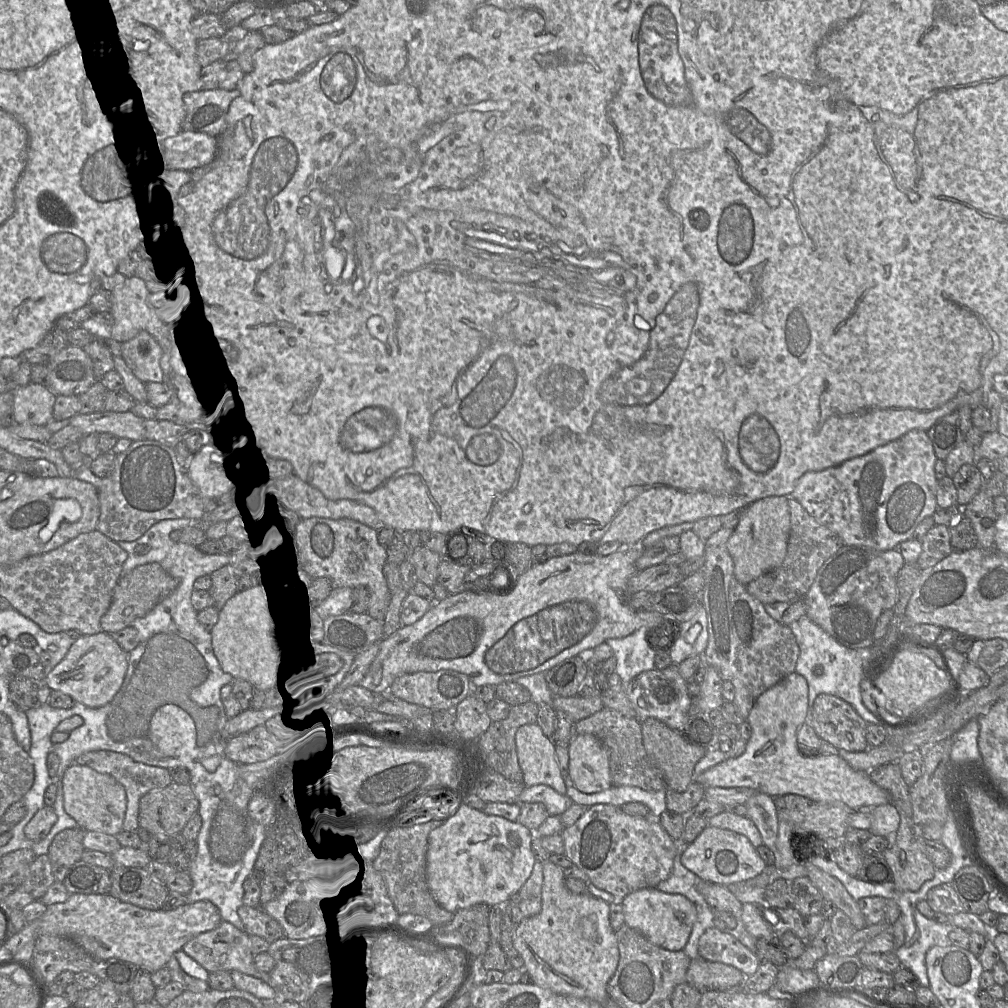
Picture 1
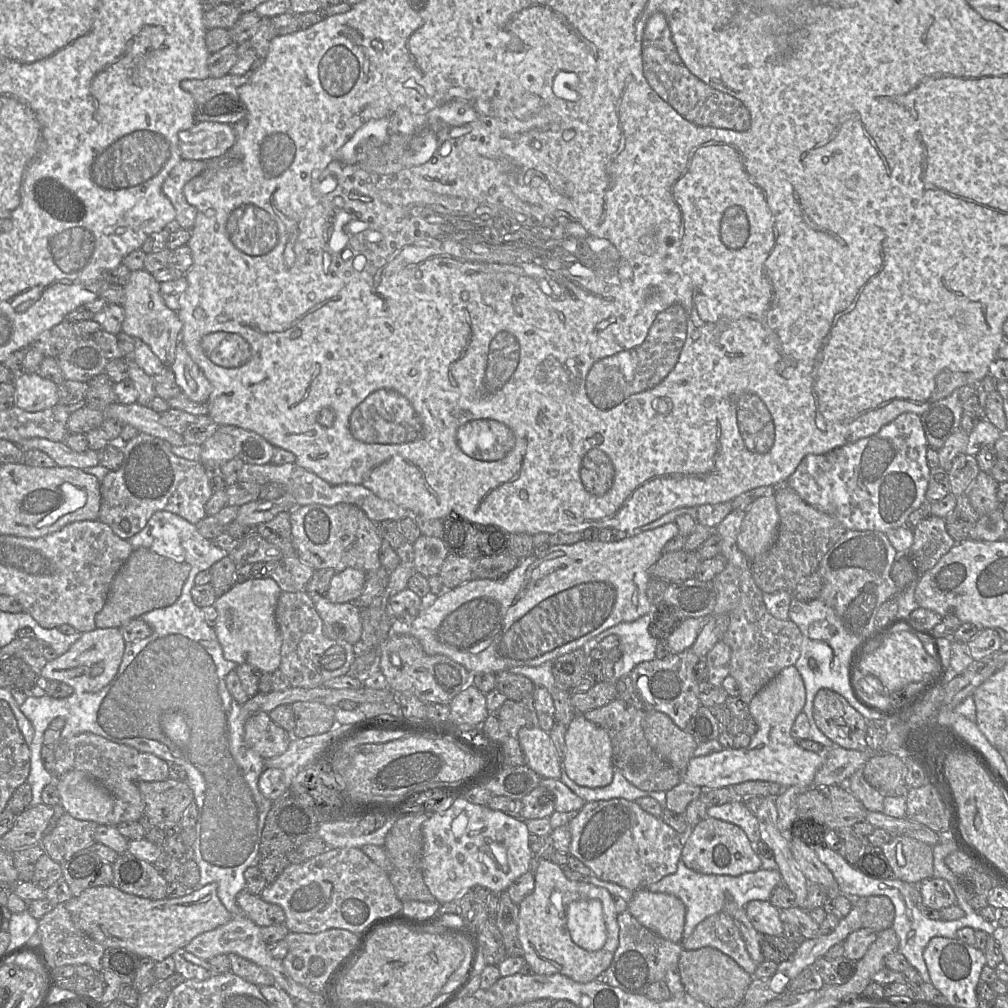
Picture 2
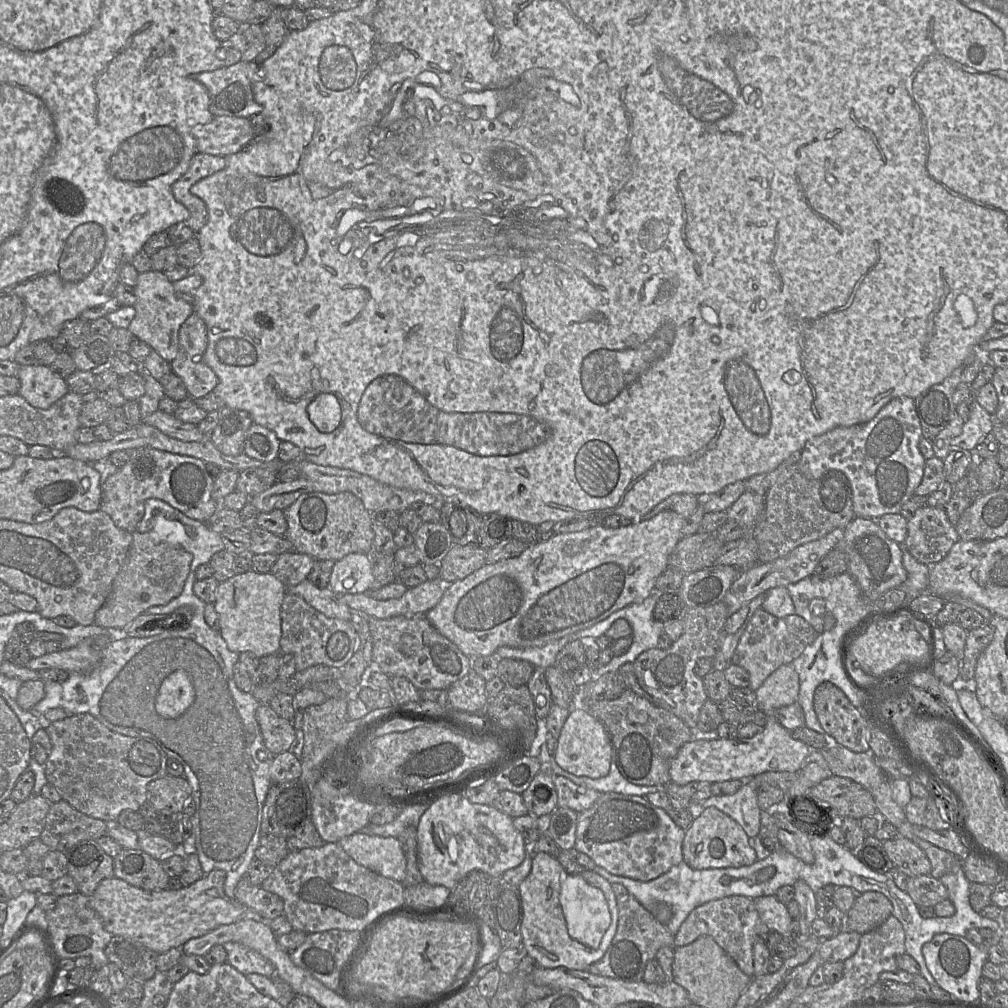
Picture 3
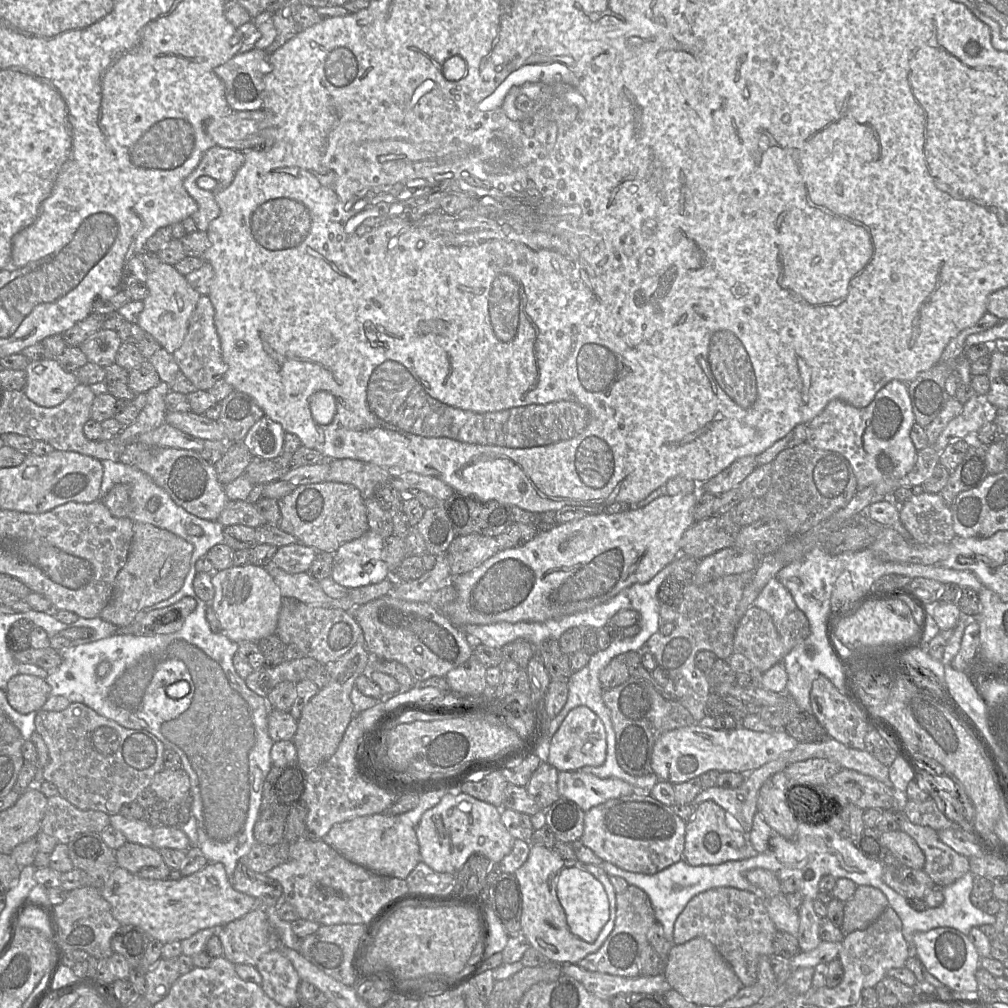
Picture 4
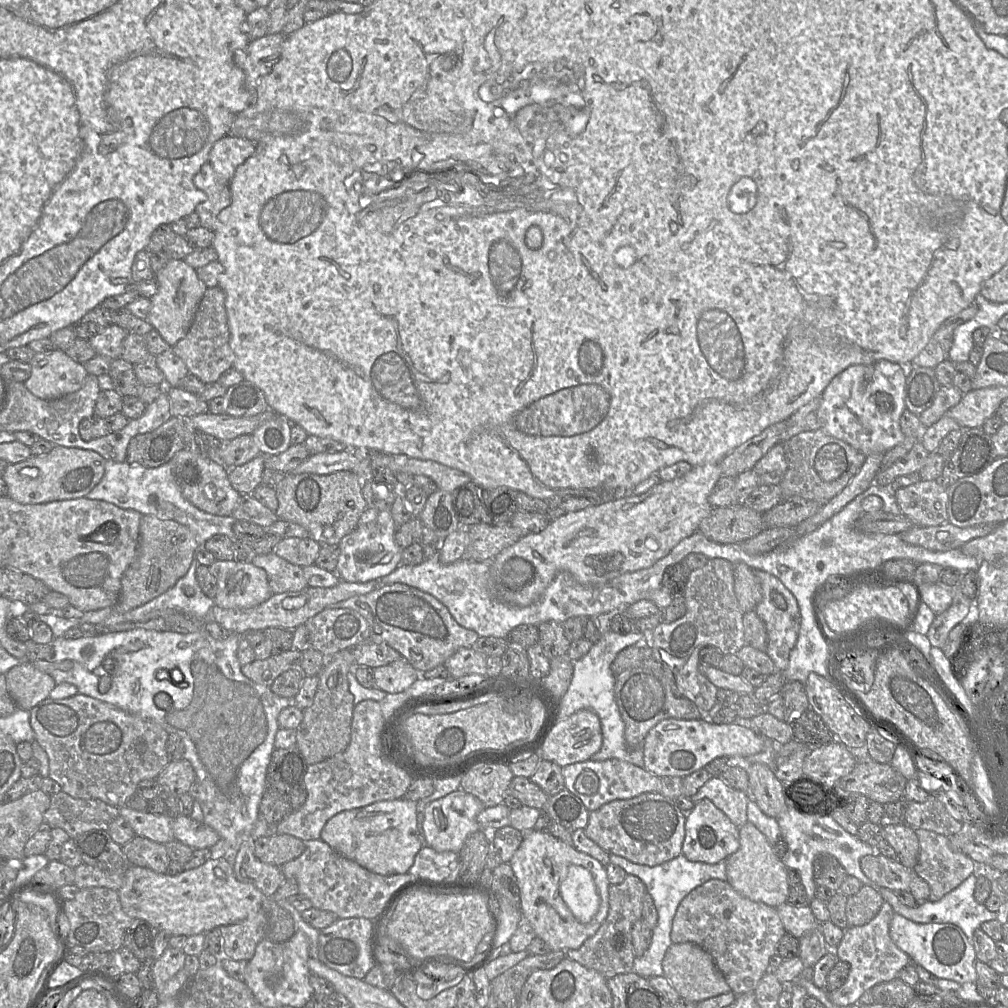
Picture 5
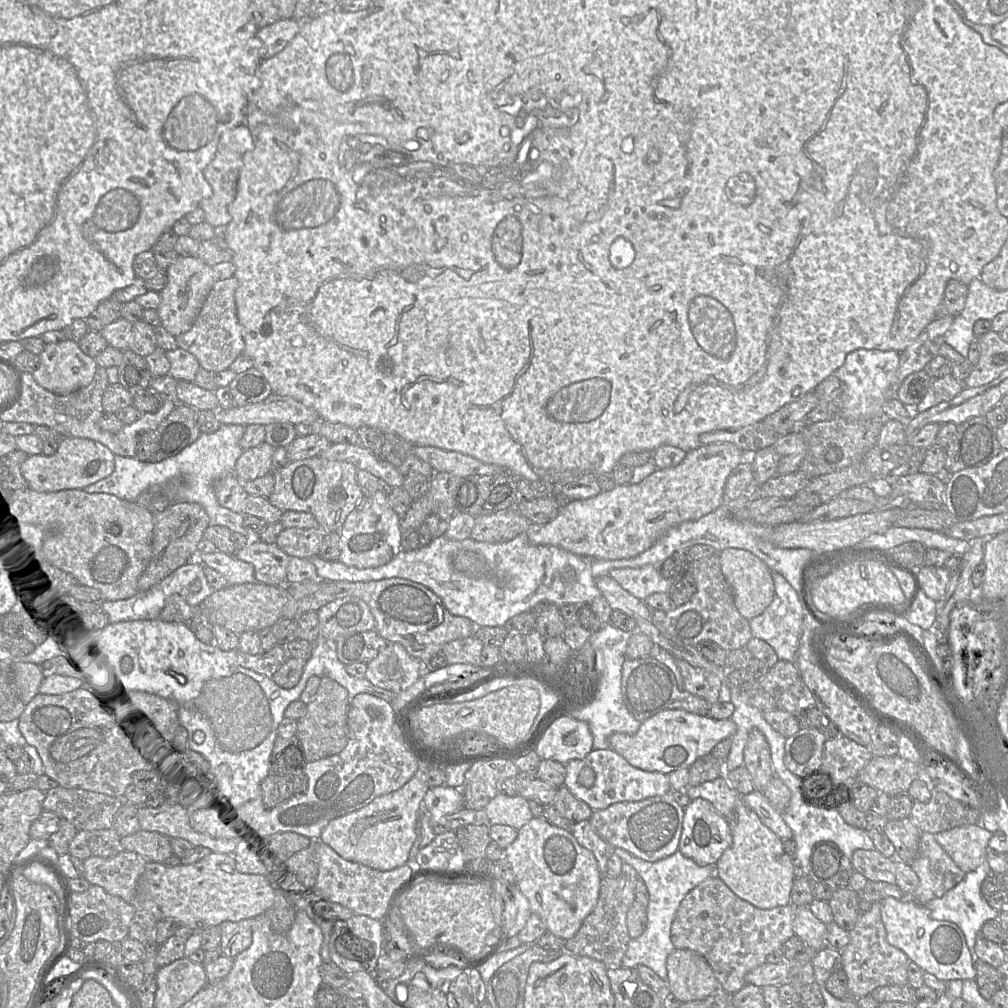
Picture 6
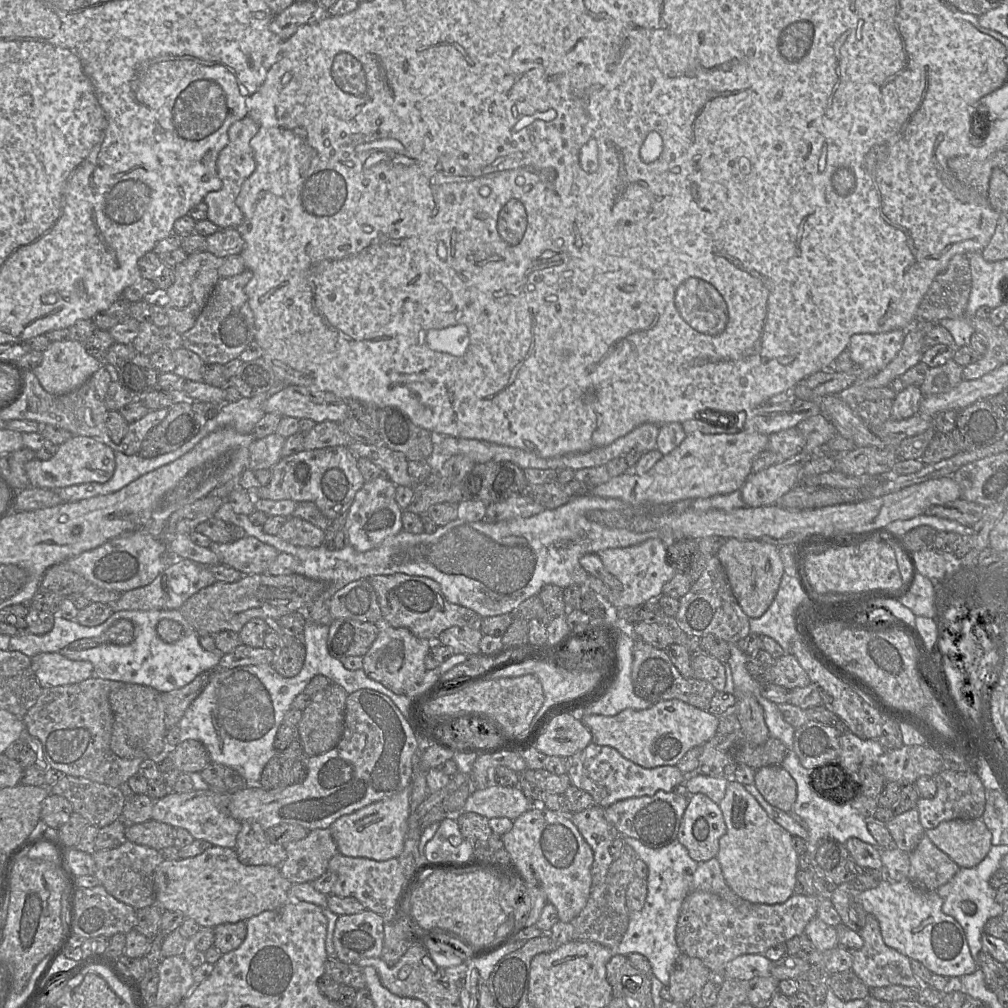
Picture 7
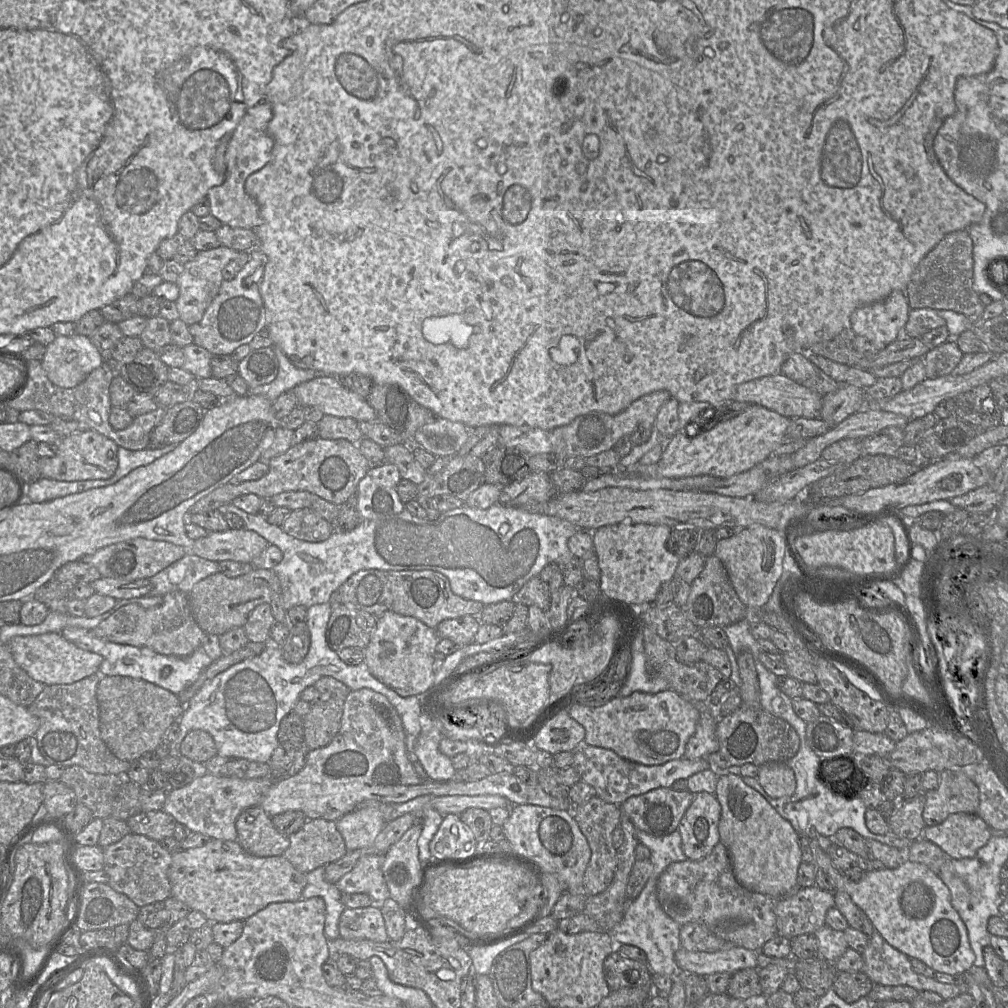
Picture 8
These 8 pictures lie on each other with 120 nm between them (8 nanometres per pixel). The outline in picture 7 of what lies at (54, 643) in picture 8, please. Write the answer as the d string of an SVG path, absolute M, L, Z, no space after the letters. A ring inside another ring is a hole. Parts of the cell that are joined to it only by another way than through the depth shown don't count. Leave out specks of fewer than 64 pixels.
M59 652L38 654L31 658L31 664L42 688L75 684L93 673L90 662L70 660Z

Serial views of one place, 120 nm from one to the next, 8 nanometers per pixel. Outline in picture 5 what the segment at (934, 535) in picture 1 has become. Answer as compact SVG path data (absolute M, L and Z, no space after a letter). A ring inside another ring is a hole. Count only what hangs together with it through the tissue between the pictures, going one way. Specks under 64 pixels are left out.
M920 480L896 490L895 497L903 515L914 526L930 527L949 523L948 492L939 480Z

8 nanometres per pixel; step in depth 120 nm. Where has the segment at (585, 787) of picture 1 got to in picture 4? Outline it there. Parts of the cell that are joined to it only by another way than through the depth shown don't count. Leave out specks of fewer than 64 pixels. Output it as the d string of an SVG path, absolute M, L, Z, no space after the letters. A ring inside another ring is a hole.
M577 706L569 711L552 736L547 763L558 771L575 771L585 766L601 766L606 753L606 731L601 719L588 707Z

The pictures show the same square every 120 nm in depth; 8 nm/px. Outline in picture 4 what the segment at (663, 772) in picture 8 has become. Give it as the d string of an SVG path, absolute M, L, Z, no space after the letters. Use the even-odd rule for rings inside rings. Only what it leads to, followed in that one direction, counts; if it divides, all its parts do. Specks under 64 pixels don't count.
M560 771L557 785L560 797L574 802L584 812L635 791L632 785L623 780L599 778L581 771Z

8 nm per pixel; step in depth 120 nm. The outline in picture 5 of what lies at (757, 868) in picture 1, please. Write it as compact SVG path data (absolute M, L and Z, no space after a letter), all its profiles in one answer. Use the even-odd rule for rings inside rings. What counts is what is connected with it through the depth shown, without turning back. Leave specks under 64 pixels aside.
M703 798L694 805L686 818L685 838L682 845L682 854L688 860L715 864L735 853L739 846L739 828L710 799Z

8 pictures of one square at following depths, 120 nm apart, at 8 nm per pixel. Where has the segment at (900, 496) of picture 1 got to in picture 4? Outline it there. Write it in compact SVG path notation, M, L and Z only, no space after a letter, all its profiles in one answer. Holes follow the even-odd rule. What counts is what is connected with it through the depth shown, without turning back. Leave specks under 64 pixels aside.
M892 380L881 388L872 402L864 408L856 408L841 400L830 401L824 410L807 424L806 441L817 449L836 452L844 456L856 476L858 490L874 486L877 495L890 496L899 487L899 480L904 478L915 465L917 450L910 438L910 431L915 422L908 383Z

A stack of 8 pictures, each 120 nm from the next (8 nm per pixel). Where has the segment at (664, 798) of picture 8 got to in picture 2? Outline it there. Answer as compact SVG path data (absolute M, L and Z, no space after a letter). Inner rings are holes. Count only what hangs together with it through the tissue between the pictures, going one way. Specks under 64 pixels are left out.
M622 798L586 802L568 824L571 833L569 855L589 867L599 879L612 882L632 892L645 889L677 870L683 849L683 836L662 818L644 811L635 801Z

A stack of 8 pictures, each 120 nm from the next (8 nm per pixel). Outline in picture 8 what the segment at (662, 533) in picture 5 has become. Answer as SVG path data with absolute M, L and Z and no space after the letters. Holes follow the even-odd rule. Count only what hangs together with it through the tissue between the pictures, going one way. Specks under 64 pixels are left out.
M751 404L738 415L718 421L715 426L695 436L677 432L665 443L657 463L657 477L686 478L712 476L728 478L745 472L773 454L782 441L790 419L763 406Z

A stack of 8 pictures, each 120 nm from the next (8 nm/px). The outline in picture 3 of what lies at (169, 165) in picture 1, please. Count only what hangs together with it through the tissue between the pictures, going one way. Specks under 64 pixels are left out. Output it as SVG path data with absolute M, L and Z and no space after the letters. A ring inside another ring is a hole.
M262 112L251 117L220 116L195 128L197 153L228 156L241 151L266 131Z

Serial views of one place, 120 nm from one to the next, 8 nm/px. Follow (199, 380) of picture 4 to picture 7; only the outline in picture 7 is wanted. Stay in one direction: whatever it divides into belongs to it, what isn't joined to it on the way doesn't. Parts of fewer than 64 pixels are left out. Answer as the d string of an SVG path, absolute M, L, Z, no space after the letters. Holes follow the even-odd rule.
M248 269L236 276L219 278L195 324L181 335L183 347L196 353L203 363L224 365L238 358L254 340L255 319L245 292L251 278Z

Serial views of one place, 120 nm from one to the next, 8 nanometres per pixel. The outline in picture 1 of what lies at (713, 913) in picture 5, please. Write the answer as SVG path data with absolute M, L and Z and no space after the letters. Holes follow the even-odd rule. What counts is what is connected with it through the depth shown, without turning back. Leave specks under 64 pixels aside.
M714 926L700 936L698 952L708 961L720 962L737 968L746 977L752 976L761 964L757 955L738 939Z

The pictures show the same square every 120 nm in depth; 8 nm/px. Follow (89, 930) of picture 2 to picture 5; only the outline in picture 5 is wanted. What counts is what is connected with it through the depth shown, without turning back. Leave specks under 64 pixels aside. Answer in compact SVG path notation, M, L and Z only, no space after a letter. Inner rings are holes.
M214 851L214 856L201 866L171 876L149 868L129 865L121 888L117 891L123 911L132 919L142 919L158 931L186 937L207 933L254 915L264 895L249 883L239 881L233 864Z

